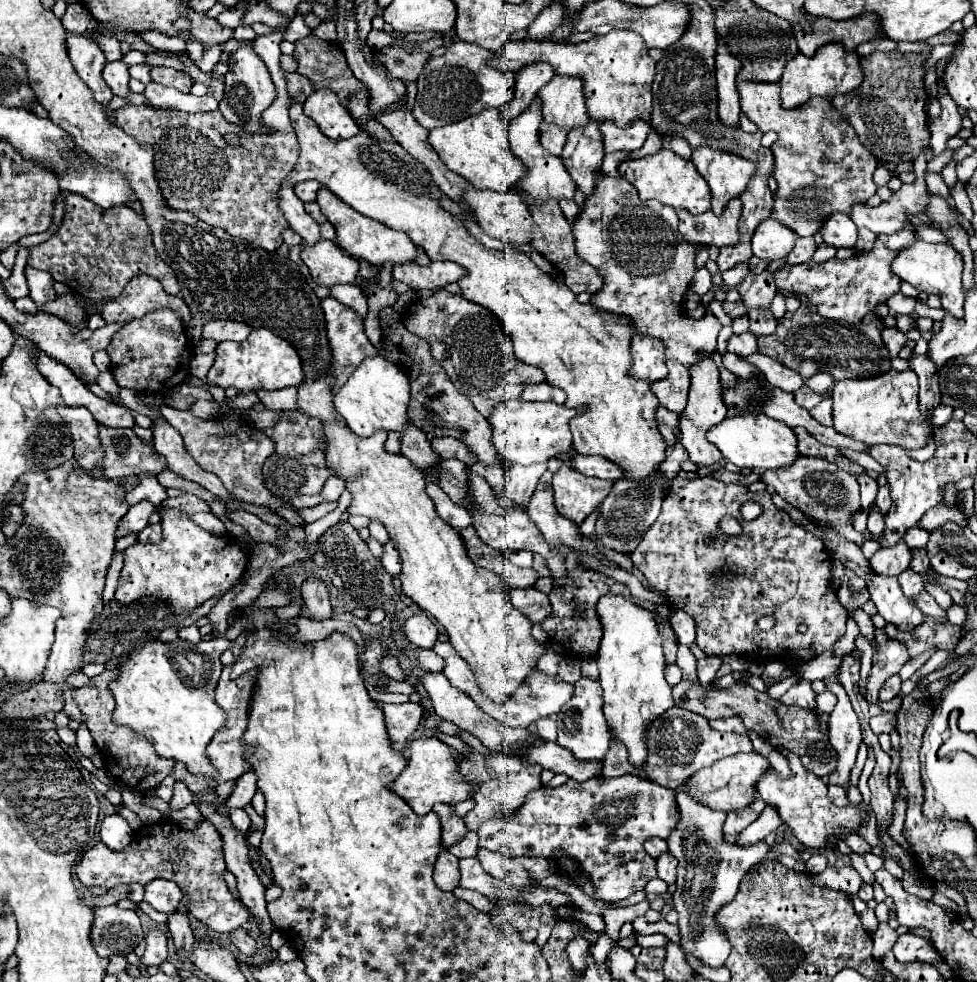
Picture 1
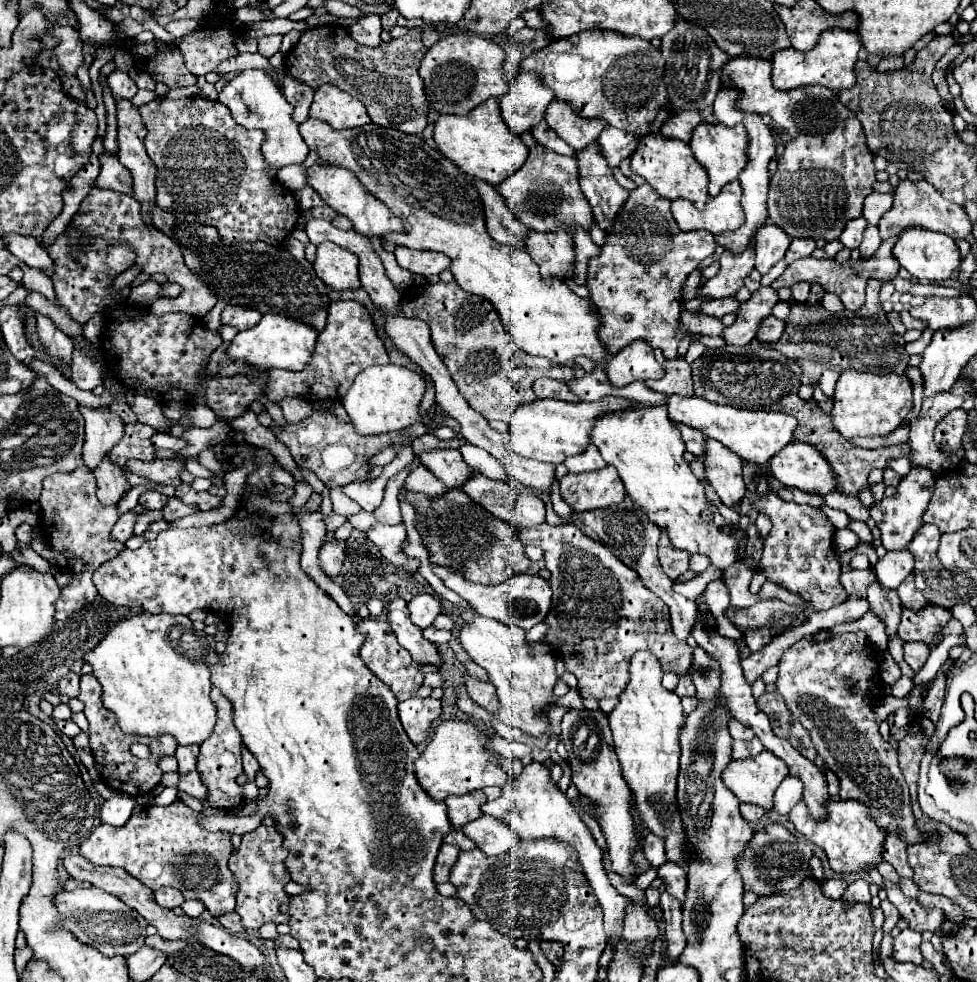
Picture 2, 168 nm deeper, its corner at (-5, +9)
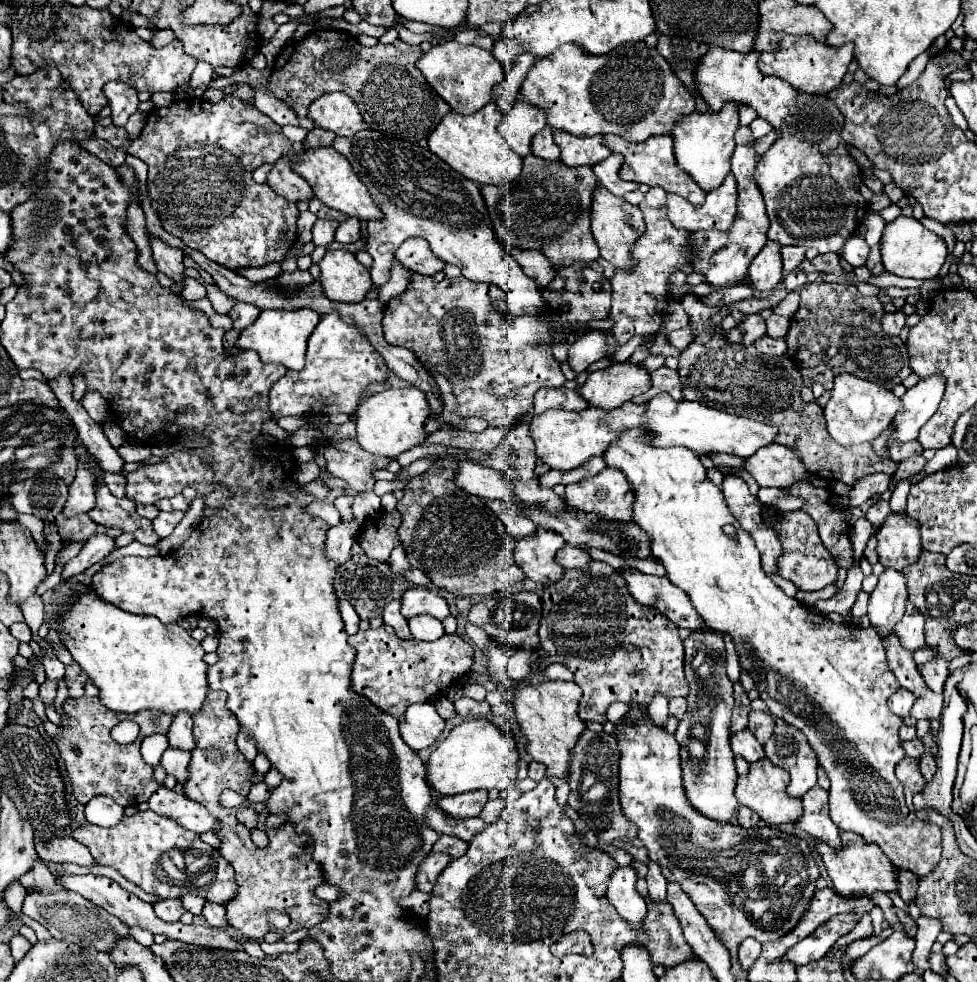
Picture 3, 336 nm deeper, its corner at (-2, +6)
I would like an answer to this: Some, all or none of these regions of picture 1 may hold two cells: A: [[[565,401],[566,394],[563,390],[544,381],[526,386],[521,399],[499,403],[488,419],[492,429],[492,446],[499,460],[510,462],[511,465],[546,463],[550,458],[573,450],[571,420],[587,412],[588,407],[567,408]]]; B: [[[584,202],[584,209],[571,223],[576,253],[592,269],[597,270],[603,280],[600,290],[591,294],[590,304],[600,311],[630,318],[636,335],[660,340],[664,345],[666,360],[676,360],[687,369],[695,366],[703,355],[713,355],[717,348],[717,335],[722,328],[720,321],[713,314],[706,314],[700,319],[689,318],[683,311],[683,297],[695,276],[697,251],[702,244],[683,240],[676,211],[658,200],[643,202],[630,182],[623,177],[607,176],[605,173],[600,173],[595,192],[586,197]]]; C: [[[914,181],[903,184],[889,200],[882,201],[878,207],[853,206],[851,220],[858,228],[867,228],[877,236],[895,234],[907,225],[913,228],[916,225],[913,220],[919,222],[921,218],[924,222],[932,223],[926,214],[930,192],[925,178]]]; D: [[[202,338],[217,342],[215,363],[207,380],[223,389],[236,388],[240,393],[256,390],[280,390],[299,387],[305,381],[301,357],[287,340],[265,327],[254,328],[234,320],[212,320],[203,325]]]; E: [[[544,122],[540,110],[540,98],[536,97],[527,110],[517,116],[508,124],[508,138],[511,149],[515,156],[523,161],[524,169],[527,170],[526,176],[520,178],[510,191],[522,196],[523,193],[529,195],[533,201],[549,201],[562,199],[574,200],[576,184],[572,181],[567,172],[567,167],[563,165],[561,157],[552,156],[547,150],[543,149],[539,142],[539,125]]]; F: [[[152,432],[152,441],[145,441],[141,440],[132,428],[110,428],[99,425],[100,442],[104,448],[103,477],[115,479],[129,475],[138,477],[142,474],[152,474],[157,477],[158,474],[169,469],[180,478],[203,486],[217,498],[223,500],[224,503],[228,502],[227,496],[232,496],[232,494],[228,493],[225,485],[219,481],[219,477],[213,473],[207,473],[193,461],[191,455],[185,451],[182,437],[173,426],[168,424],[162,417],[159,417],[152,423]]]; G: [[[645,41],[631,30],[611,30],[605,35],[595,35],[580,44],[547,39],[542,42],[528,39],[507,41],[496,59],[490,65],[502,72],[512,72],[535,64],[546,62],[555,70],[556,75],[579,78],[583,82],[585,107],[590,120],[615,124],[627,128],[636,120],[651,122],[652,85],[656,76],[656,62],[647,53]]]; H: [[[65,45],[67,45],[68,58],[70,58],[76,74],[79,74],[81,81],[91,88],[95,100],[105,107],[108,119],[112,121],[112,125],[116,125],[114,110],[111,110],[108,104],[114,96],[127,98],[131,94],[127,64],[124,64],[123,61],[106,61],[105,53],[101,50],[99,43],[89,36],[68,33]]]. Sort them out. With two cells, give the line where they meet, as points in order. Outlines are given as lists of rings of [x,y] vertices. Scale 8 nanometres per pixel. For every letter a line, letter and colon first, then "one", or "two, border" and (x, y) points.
A: two, border (521, 399), (527, 401), (555, 401), (563, 405)
B: one
C: one
D: two, border (252, 329), (242, 340), (223, 340), (218, 343)
E: one
F: two, border (152, 441), (154, 449), (166, 460), (167, 468)
G: one
H: two, border (106, 61), (101, 75), (114, 95)

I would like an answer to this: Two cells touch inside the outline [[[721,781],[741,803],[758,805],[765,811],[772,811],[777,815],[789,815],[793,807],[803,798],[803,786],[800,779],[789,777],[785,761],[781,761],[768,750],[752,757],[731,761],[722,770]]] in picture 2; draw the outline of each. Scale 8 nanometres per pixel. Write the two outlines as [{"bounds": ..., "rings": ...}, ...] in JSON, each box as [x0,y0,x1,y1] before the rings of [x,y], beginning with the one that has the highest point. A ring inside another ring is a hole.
[{"bounds":[721,750,789,812],"rings":[[[765,750],[728,763],[722,770],[721,781],[741,803],[758,805],[770,812],[774,793],[786,776],[789,772],[785,761]]]},{"bounds":[771,776,803,815],"rings":[[[786,776],[774,793],[771,811],[777,815],[789,815],[801,798],[803,798],[803,786],[800,779]]]}]

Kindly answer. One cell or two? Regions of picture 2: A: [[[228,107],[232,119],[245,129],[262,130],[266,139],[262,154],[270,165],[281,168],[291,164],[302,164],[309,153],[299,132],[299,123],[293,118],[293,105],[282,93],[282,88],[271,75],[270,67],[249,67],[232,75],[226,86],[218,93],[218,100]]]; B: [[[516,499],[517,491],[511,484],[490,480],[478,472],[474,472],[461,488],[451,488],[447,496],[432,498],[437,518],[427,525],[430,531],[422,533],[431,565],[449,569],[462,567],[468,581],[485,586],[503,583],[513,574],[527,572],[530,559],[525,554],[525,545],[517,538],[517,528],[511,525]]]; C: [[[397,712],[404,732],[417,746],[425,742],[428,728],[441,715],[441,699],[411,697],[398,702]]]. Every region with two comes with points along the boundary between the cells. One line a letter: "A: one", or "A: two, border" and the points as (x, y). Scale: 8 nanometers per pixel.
A: one
B: two, border (461, 488), (475, 502), (495, 516), (510, 523)
C: one

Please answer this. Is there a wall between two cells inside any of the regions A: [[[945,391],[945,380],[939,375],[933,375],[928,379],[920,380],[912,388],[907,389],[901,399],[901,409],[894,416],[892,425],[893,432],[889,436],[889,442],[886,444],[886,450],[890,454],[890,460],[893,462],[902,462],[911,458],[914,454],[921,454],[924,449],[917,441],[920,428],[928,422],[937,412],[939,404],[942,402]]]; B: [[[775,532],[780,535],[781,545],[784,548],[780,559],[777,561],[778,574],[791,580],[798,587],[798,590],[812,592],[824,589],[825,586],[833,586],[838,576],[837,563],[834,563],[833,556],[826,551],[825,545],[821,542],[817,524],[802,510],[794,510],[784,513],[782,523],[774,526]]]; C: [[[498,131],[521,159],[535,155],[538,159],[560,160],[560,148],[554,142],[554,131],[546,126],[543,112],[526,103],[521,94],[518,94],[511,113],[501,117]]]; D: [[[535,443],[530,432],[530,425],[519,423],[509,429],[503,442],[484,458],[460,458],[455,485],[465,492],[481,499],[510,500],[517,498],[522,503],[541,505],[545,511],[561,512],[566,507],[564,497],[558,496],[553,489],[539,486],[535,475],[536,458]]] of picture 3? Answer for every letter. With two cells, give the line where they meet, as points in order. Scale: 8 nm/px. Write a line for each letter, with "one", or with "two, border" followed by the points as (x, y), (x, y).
A: two, border (916, 440), (902, 442), (889, 442)
B: one
C: two, border (545, 127), (530, 141), (532, 154)
D: two, border (469, 459), (499, 470), (512, 484), (516, 497)

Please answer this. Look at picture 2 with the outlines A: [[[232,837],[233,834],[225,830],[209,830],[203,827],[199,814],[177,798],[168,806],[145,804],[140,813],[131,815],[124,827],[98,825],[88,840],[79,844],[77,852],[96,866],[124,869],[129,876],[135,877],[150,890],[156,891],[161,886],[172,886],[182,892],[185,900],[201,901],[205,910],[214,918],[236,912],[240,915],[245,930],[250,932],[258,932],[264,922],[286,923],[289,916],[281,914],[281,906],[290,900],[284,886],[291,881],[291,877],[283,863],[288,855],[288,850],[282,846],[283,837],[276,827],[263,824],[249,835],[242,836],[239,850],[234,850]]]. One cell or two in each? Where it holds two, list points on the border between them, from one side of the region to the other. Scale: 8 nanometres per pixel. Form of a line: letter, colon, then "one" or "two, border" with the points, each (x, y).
A: two, border (234, 850), (228, 857), (227, 866), (237, 886), (234, 903), (235, 911)

